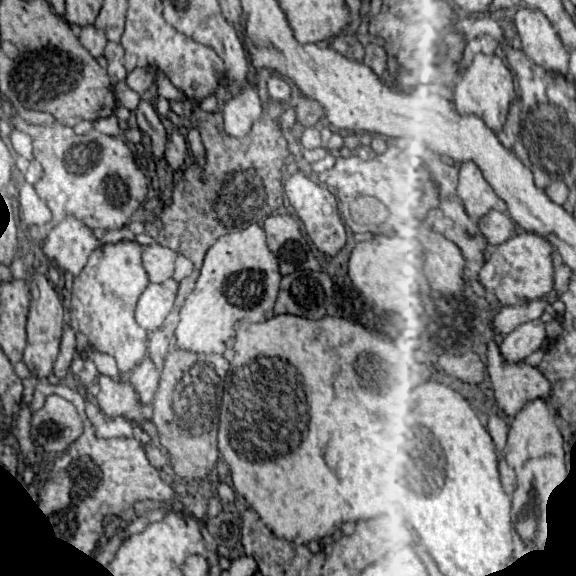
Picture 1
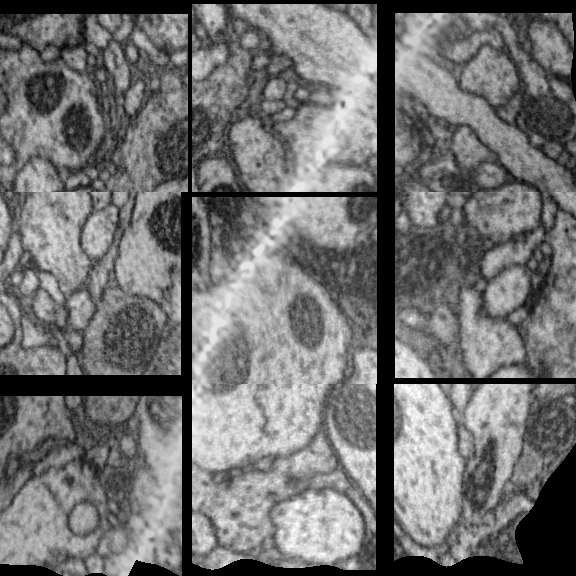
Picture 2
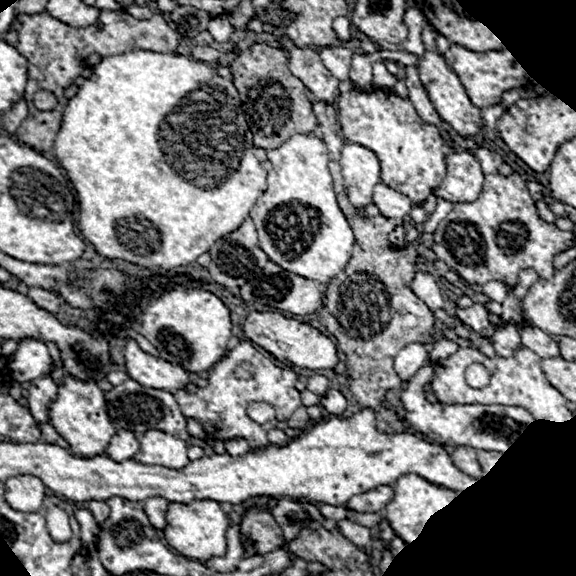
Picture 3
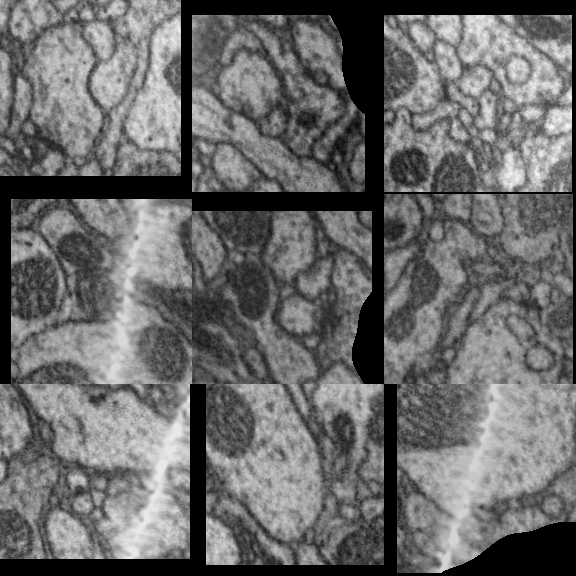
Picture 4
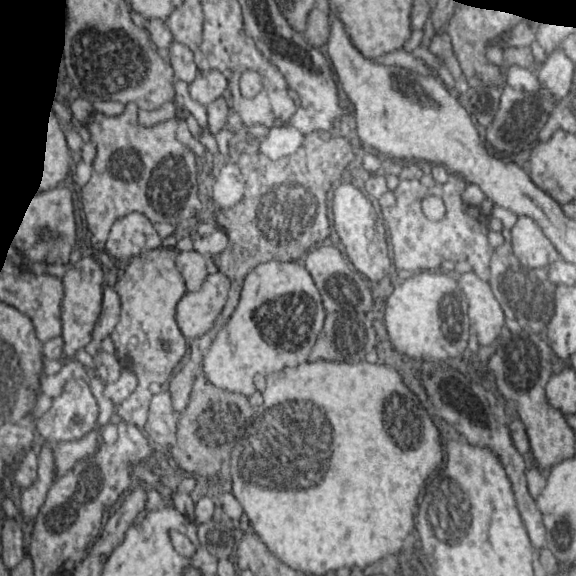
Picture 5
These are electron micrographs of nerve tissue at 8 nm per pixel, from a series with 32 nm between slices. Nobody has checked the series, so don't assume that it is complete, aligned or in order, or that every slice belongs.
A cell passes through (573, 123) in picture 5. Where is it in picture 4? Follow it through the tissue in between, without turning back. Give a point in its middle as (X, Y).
(242, 39)

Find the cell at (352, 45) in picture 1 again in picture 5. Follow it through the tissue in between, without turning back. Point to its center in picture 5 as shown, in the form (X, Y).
(403, 60)

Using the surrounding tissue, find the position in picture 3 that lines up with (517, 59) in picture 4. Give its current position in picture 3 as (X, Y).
(484, 384)

